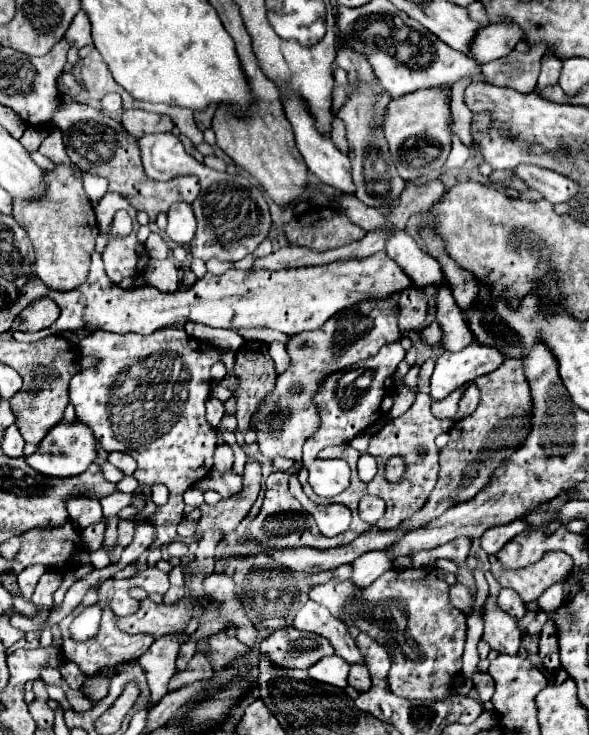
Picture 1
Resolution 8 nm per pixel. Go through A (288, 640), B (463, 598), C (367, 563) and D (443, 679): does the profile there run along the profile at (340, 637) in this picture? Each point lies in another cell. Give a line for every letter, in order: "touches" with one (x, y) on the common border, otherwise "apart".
A: touches (315, 633)
B: apart
C: apart
D: touches (329, 611)

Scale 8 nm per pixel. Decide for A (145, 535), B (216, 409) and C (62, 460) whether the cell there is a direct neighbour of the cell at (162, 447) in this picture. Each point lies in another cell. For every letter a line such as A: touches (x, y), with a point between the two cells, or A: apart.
A: touches (156, 534)
B: touches (205, 416)
C: touches (90, 429)

